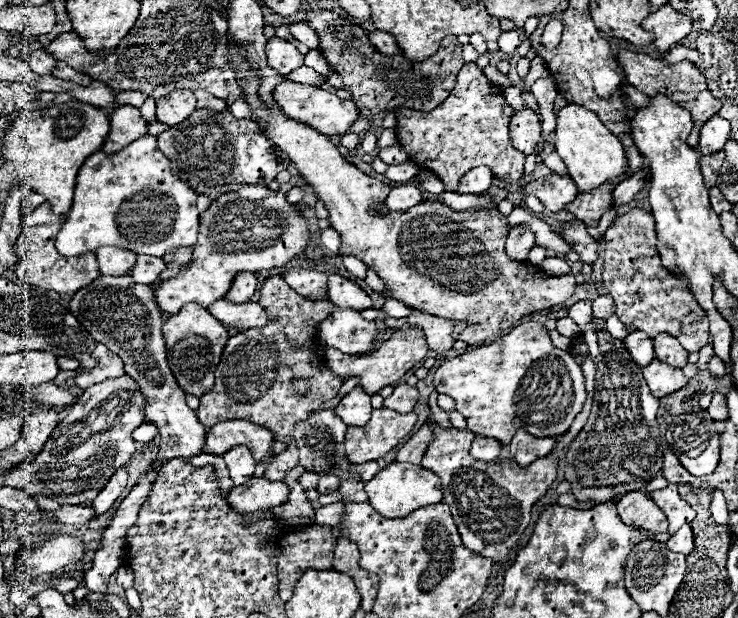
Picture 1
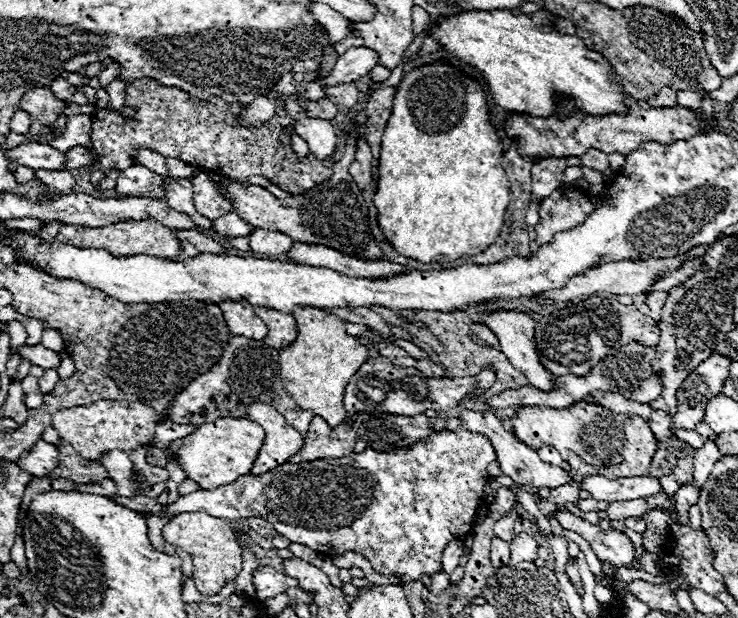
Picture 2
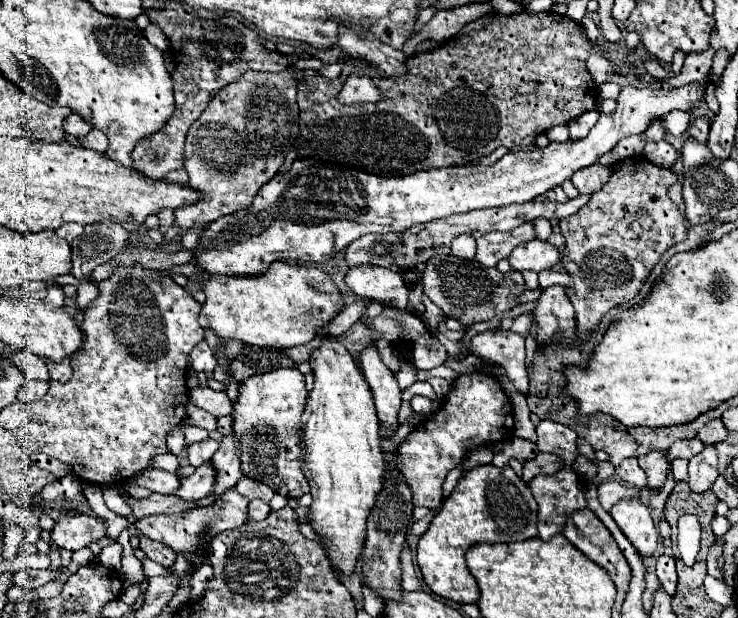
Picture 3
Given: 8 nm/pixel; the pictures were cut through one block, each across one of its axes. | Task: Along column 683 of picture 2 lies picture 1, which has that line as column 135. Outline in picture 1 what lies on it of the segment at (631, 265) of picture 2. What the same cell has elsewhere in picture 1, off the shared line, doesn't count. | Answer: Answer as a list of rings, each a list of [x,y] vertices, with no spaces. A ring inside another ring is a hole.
[[[98,248],[96,258],[100,264],[100,274],[104,276],[126,276],[136,264],[134,252],[126,252],[122,248]]]

